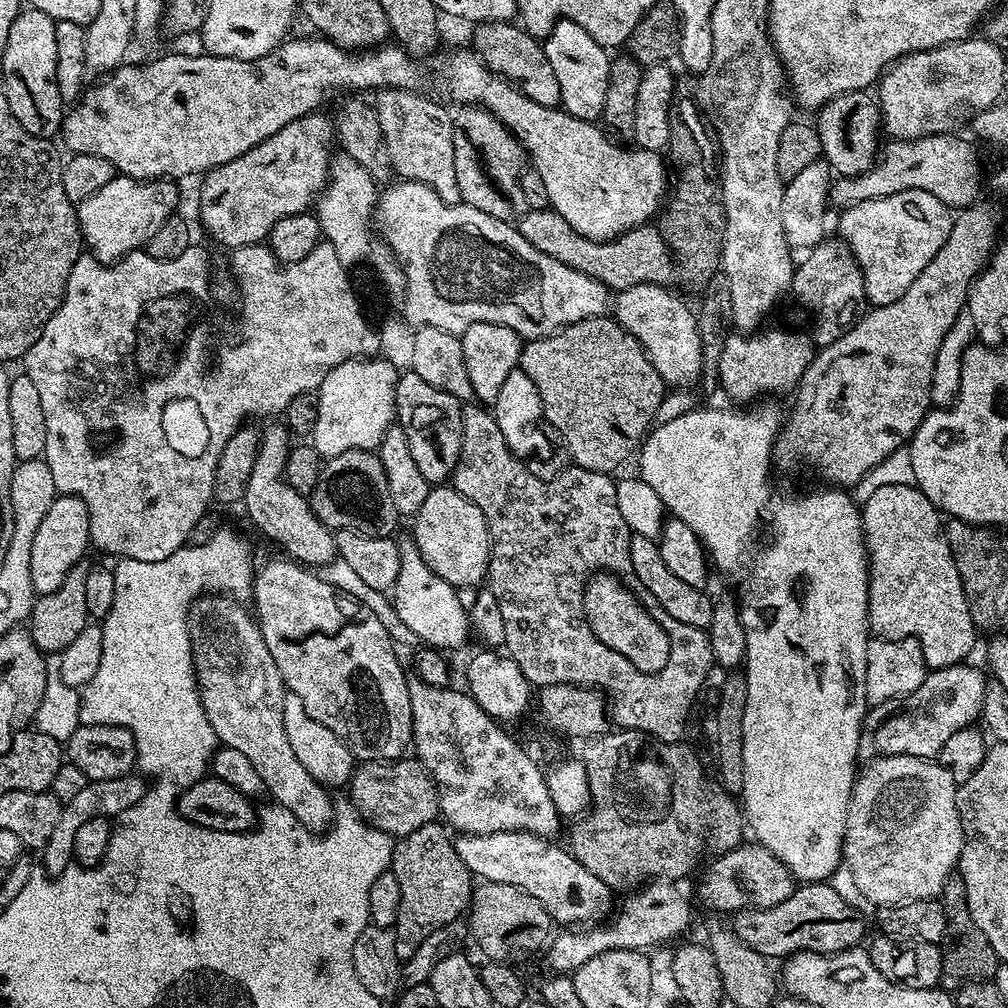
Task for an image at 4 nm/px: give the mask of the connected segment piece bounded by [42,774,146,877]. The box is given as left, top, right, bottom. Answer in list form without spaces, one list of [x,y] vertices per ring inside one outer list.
[[[136,774],[119,776],[118,778],[110,778],[109,780],[90,780],[86,786],[82,786],[82,791],[76,797],[63,801],[58,822],[54,825],[54,831],[50,833],[50,838],[42,849],[45,868],[43,868],[43,871],[49,877],[61,876],[63,872],[69,871],[70,865],[74,860],[72,854],[74,834],[90,818],[102,818],[103,816],[115,818],[121,816],[130,806],[137,804],[144,797],[146,791],[146,784],[143,784],[143,782],[145,783]]]

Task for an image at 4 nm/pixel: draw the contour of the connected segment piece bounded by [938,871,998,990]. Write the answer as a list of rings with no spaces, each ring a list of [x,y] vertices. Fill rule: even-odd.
[[[959,871],[951,872],[946,878],[939,894],[939,902],[946,914],[946,930],[942,941],[944,954],[944,975],[942,984],[945,989],[955,990],[969,980],[991,981],[996,973],[997,959],[994,946],[990,946],[990,938],[978,930],[974,918],[970,914],[970,906],[966,898],[966,882],[961,878]]]

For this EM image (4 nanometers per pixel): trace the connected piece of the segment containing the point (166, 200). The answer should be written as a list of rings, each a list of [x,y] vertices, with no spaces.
[[[116,174],[98,194],[90,194],[90,198],[79,201],[76,217],[91,255],[103,264],[111,264],[128,252],[143,249],[162,222],[179,209],[176,207],[180,204],[180,192],[172,184],[175,183],[168,178],[136,180],[132,176]]]

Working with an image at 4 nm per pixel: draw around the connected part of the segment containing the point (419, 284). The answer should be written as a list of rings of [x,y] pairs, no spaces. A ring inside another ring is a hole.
[[[401,179],[400,184],[396,184],[393,188],[388,188],[379,193],[374,209],[374,220],[384,231],[384,236],[388,239],[388,244],[393,248],[391,250],[394,256],[404,267],[406,274],[406,295],[408,294],[408,308],[412,313],[407,314],[406,320],[412,326],[425,328],[426,326],[434,326],[438,330],[446,330],[447,332],[455,332],[463,334],[470,326],[474,326],[474,322],[490,322],[491,324],[505,324],[510,326],[510,330],[514,330],[525,341],[537,340],[540,336],[551,336],[553,332],[558,332],[565,328],[568,324],[573,324],[579,320],[585,320],[591,316],[603,316],[610,308],[610,289],[600,280],[590,278],[586,274],[582,274],[578,270],[574,270],[570,266],[566,266],[562,262],[558,262],[558,258],[550,258],[546,254],[542,254],[542,250],[538,250],[526,240],[522,238],[519,227],[513,226],[509,221],[499,220],[498,218],[490,218],[490,214],[482,214],[482,210],[474,210],[469,204],[463,202],[459,204],[447,204],[442,202],[442,198],[438,198],[438,194],[430,186],[426,186],[417,180]]]

